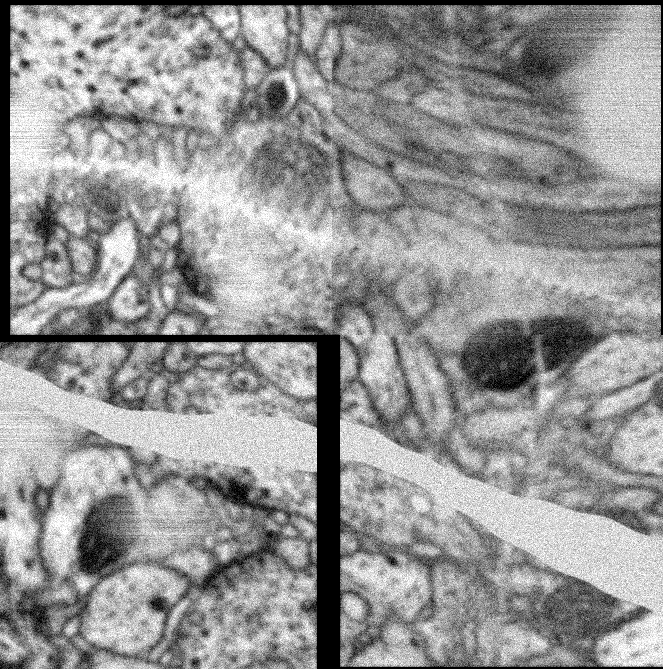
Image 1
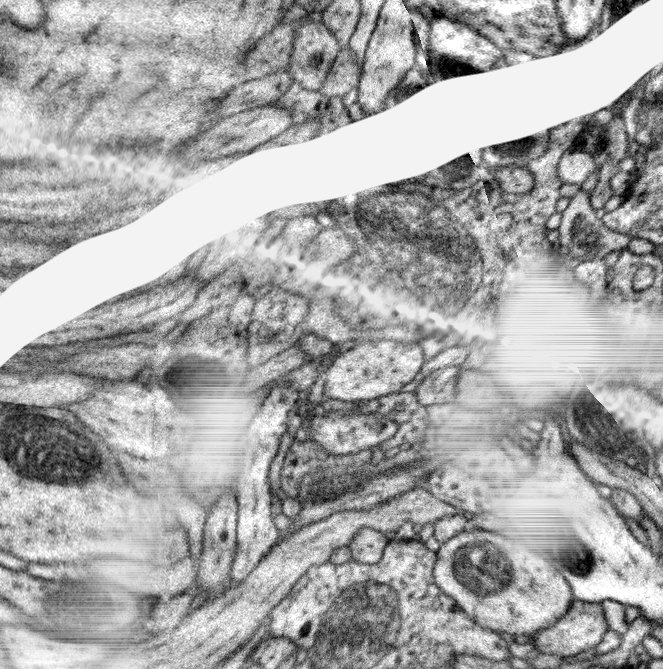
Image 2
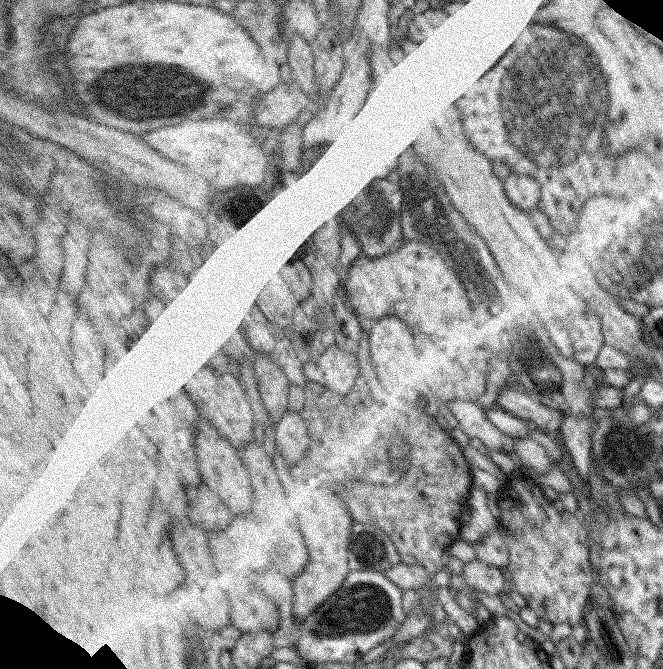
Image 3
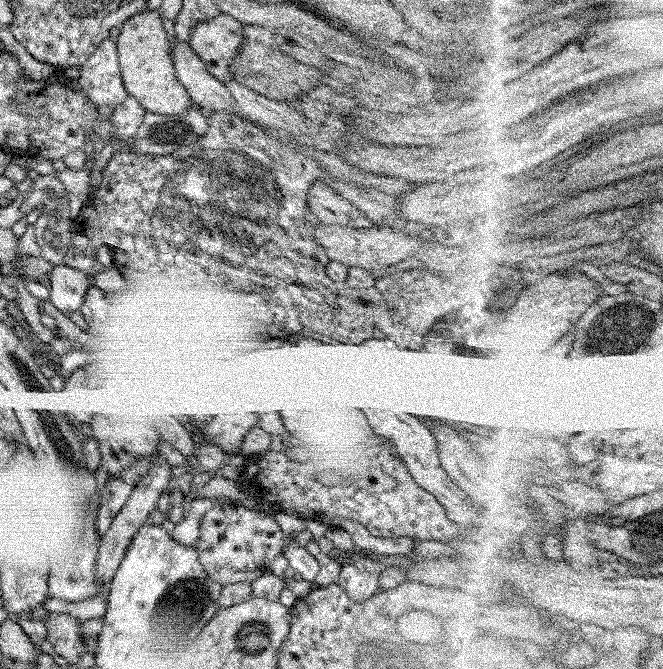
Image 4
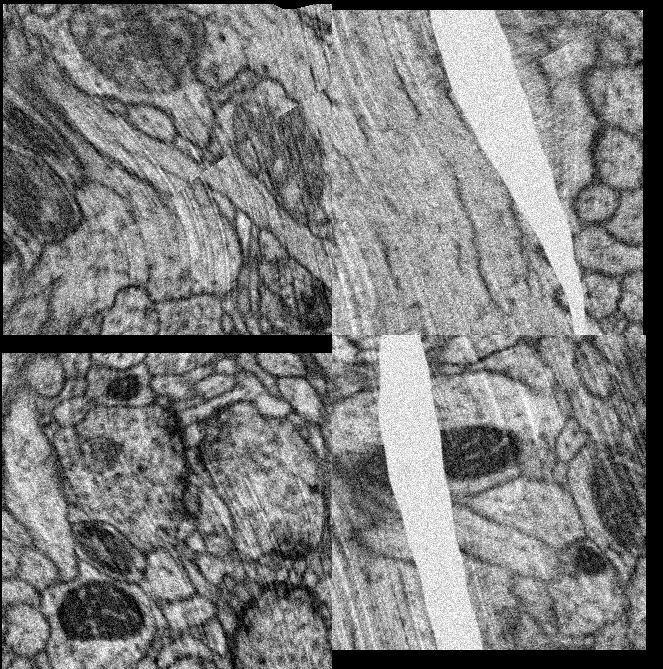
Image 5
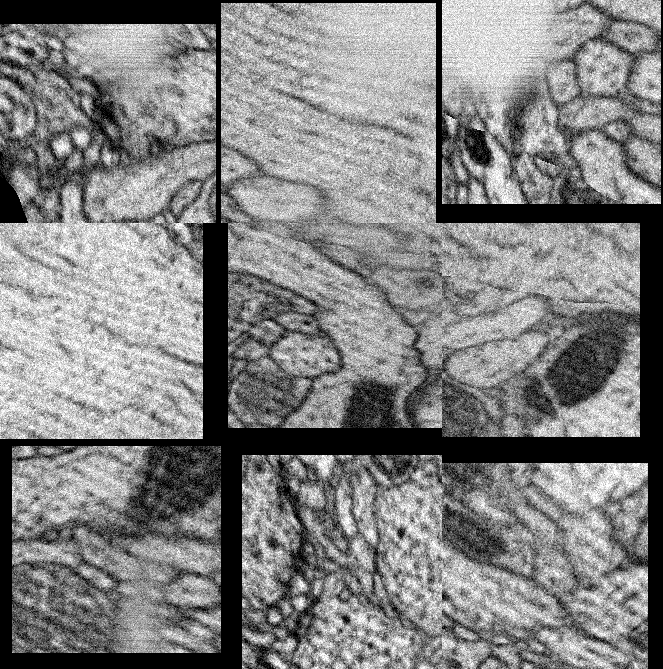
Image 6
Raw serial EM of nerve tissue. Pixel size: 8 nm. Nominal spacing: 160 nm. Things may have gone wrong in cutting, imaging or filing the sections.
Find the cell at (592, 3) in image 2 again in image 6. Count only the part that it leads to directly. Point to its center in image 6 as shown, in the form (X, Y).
(476, 141)

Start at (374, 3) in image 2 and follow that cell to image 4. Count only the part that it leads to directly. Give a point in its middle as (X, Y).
(192, 73)

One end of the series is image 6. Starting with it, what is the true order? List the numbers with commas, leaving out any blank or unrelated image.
6, 5, 3, 2, 4, 1

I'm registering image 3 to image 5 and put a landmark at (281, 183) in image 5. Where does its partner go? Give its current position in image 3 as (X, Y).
(607, 267)

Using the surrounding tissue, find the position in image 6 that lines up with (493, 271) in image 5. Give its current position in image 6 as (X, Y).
(240, 50)

